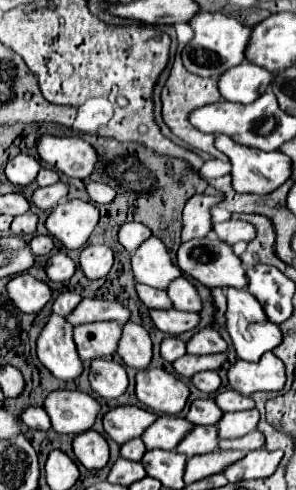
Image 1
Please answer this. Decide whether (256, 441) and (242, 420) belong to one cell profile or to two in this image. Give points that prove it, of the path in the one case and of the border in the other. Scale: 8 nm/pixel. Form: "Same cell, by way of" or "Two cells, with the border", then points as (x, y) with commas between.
Two cells, with the border (220, 440), (244, 437), (245, 435), (247, 435), (247, 433), (251, 433), (251, 431), (258, 430)

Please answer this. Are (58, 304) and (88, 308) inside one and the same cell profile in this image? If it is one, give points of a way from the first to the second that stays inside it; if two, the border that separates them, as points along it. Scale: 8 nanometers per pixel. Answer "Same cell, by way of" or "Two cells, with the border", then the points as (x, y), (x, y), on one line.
Two cells, with the border (66, 318), (77, 308), (77, 305), (79, 305), (83, 297)

